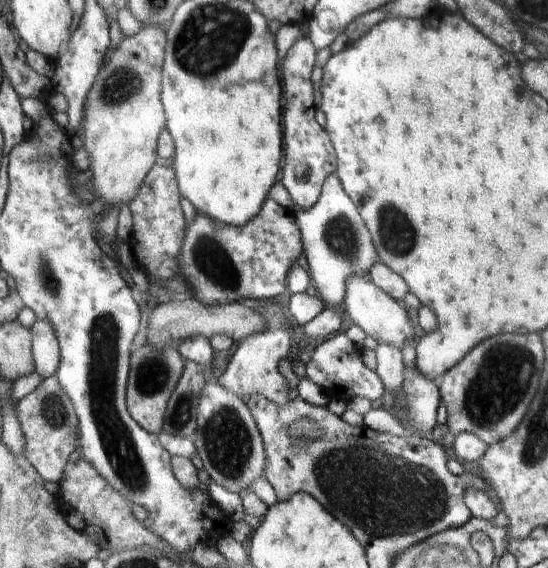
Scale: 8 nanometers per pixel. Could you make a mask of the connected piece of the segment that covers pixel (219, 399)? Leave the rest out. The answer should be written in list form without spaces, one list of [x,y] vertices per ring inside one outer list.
[[[216,380],[207,382],[197,408],[197,429],[192,438],[211,482],[240,495],[262,477],[269,458],[260,433],[249,406],[242,402],[242,398]]]

